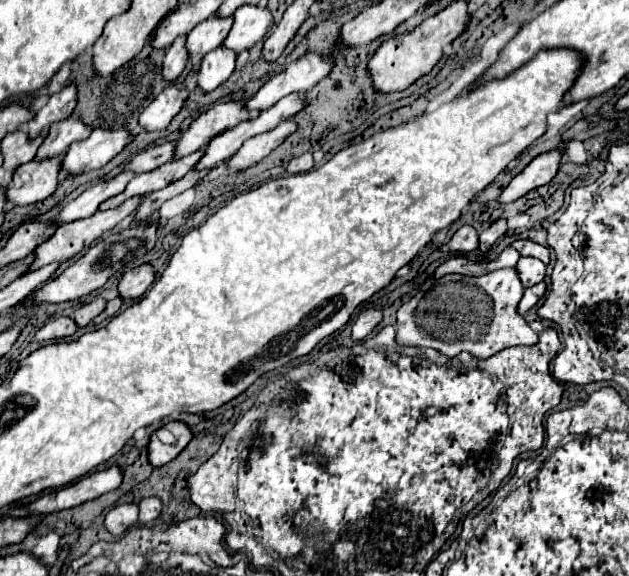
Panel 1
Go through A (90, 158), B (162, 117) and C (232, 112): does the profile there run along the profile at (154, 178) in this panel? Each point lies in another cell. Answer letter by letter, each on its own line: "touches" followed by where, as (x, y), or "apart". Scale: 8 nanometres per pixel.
A: apart
B: apart
C: touches (189, 154)

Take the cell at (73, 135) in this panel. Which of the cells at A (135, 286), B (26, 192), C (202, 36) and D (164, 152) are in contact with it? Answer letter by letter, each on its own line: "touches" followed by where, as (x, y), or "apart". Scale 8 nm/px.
A: apart
B: touches (47, 158)
C: apart
D: apart

